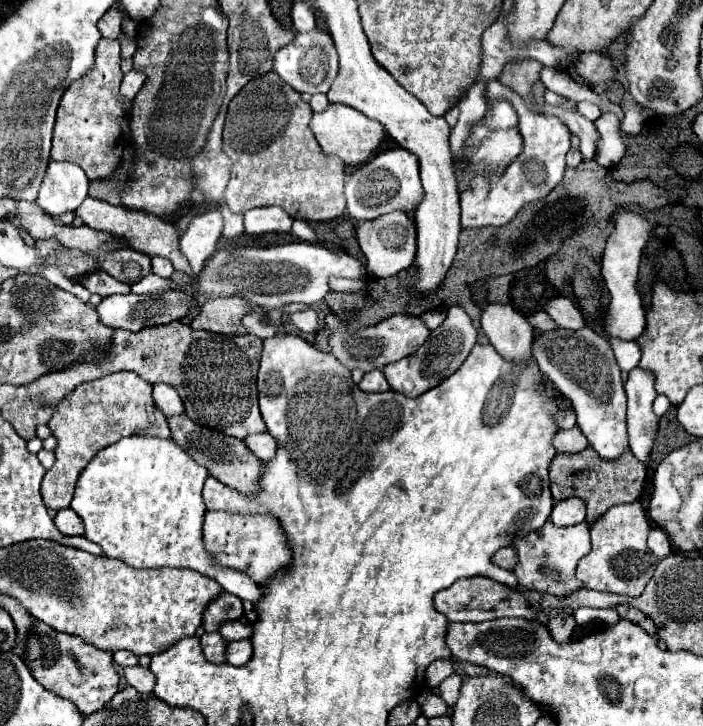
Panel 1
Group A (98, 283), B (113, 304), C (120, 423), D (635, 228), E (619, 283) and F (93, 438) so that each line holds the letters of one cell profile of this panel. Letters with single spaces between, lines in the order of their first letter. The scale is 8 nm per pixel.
A
B
C F
D E

